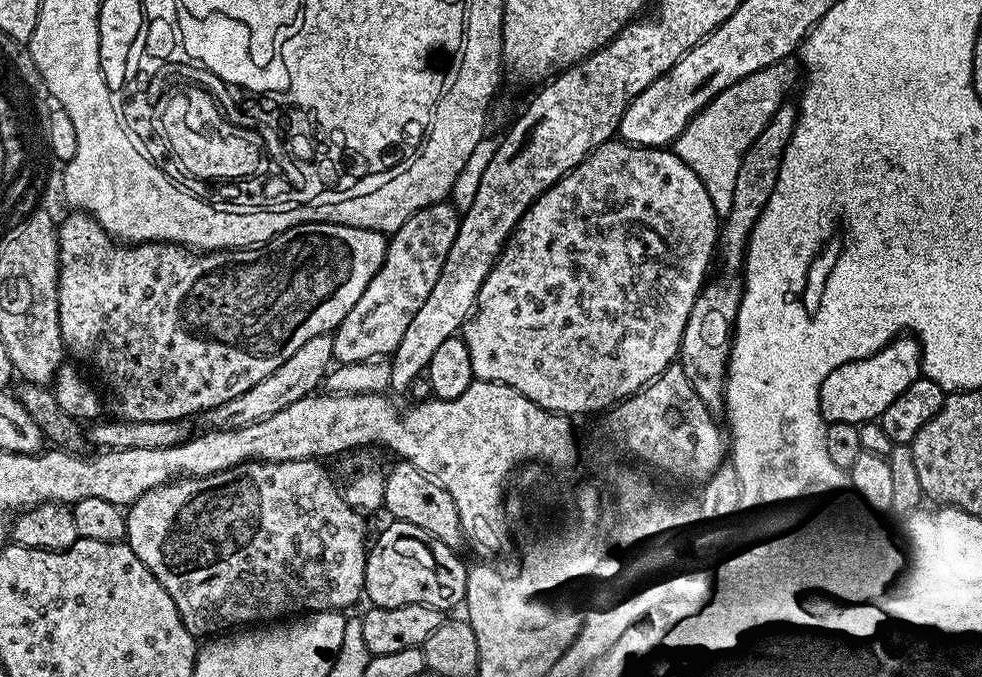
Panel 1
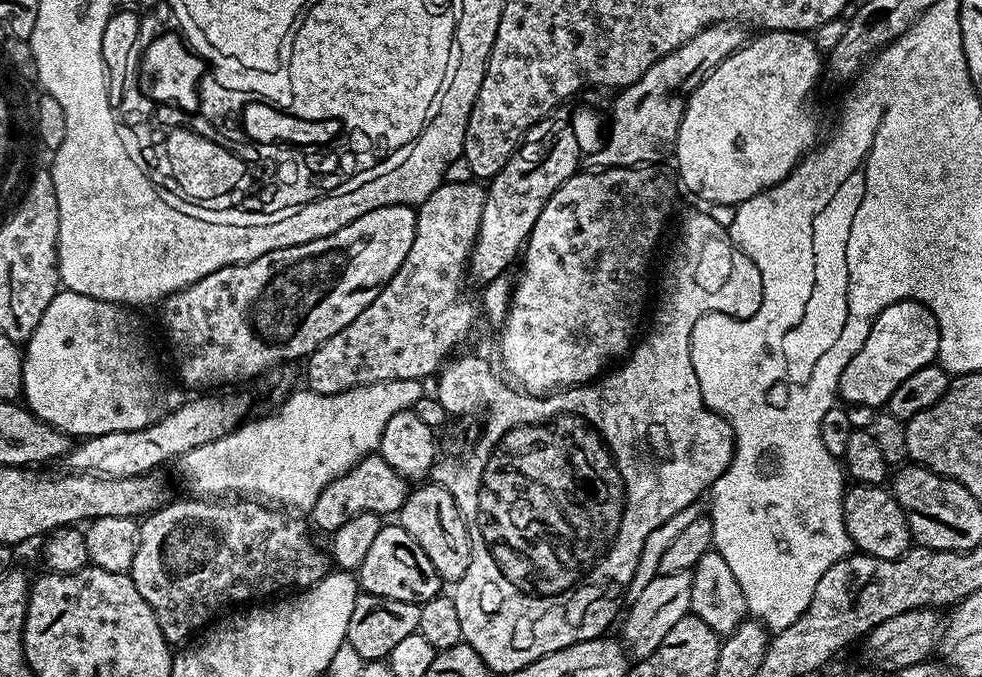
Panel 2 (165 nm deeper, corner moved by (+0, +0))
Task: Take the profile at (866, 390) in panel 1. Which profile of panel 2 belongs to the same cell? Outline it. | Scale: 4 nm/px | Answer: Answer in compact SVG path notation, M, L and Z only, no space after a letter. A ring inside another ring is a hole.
M917 300L894 302L890 306L886 306L882 310L882 314L878 314L878 318L872 321L872 329L870 334L866 334L866 342L862 342L862 350L858 350L858 354L854 354L854 358L850 358L846 370L842 370L838 389L839 399L848 406L857 404L879 409L881 406L887 405L894 390L898 390L898 386L902 386L902 382L906 382L906 378L910 378L910 374L922 370L922 366L933 363L939 354L940 327L932 311L925 304L919 304Z

